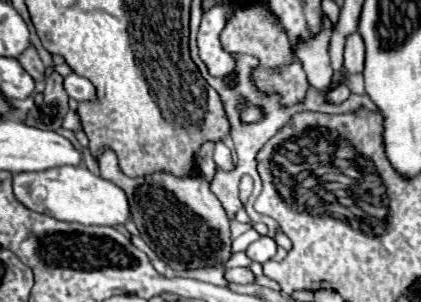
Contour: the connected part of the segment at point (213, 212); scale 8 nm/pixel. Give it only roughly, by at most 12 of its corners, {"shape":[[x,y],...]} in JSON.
{"shape":[[113,150],[141,238],[171,268],[221,264],[229,216],[201,176],[131,178]]}

